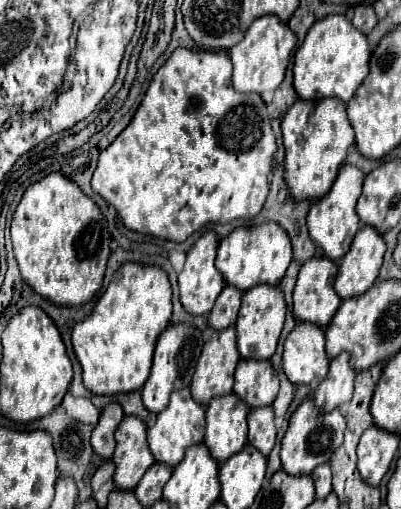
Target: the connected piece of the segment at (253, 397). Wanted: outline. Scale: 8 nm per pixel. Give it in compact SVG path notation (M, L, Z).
M241 360L237 364L235 372L235 386L233 392L247 402L249 408L259 408L259 406L269 406L277 398L279 392L279 378L271 366L269 360Z

